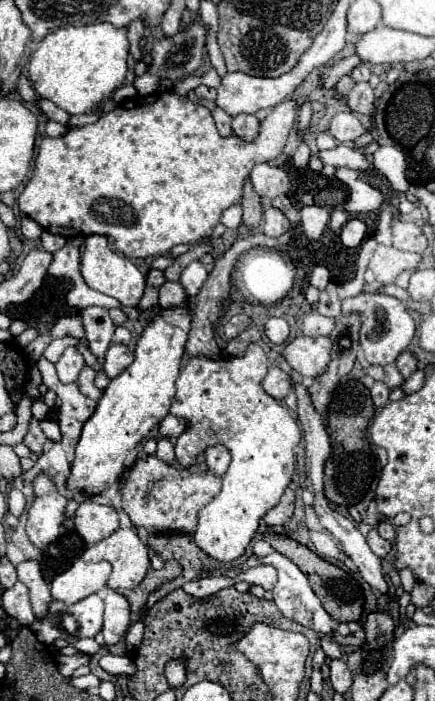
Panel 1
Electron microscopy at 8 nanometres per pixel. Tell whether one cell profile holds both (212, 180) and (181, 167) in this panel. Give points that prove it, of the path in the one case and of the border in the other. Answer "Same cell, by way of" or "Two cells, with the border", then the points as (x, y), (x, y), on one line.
Same cell, by way of (198, 182)

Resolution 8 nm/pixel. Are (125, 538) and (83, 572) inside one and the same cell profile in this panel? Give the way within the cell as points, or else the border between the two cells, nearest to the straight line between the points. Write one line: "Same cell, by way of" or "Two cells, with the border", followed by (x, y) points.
Two cells, with the border (77, 558), (84, 559), (84, 561), (87, 562), (108, 561), (109, 564), (112, 564), (112, 572), (108, 577), (107, 586)

